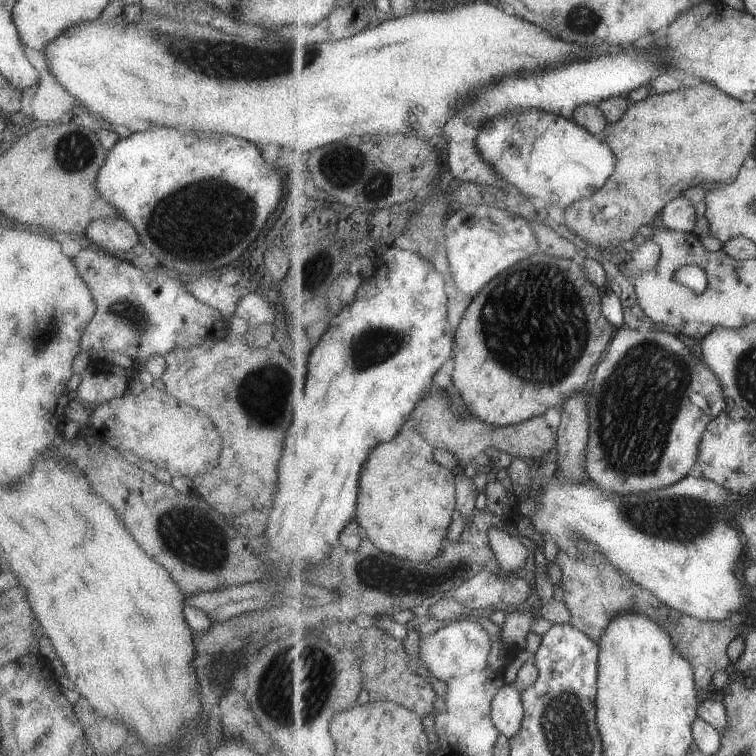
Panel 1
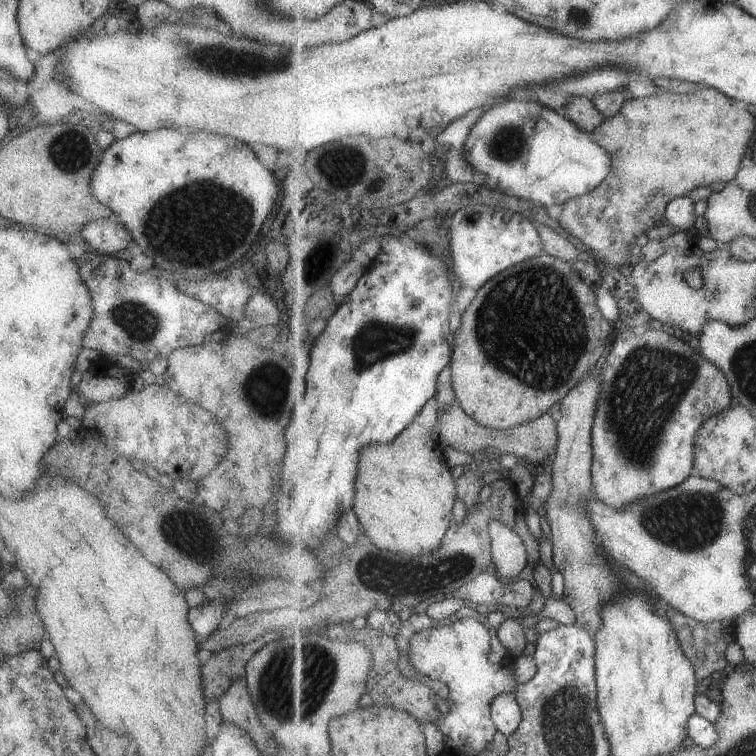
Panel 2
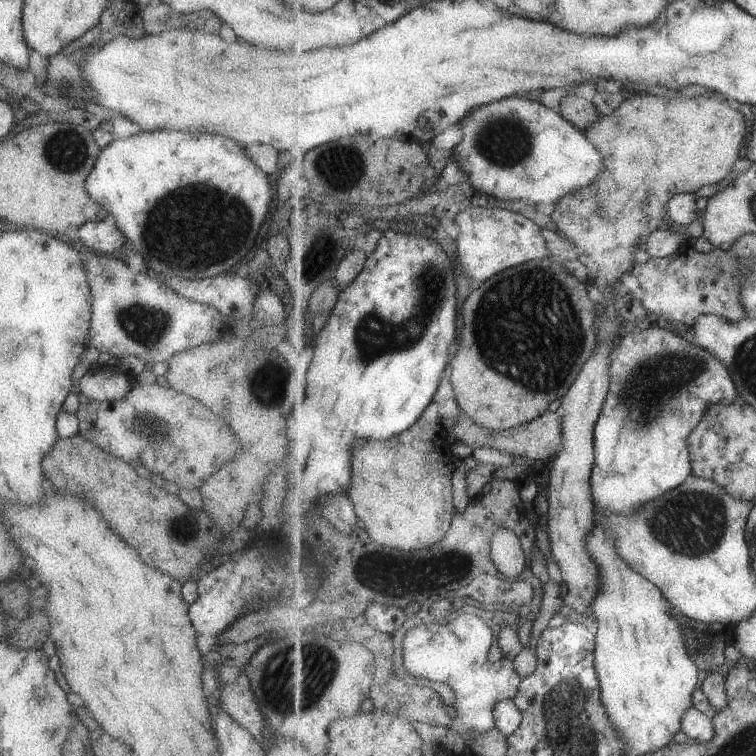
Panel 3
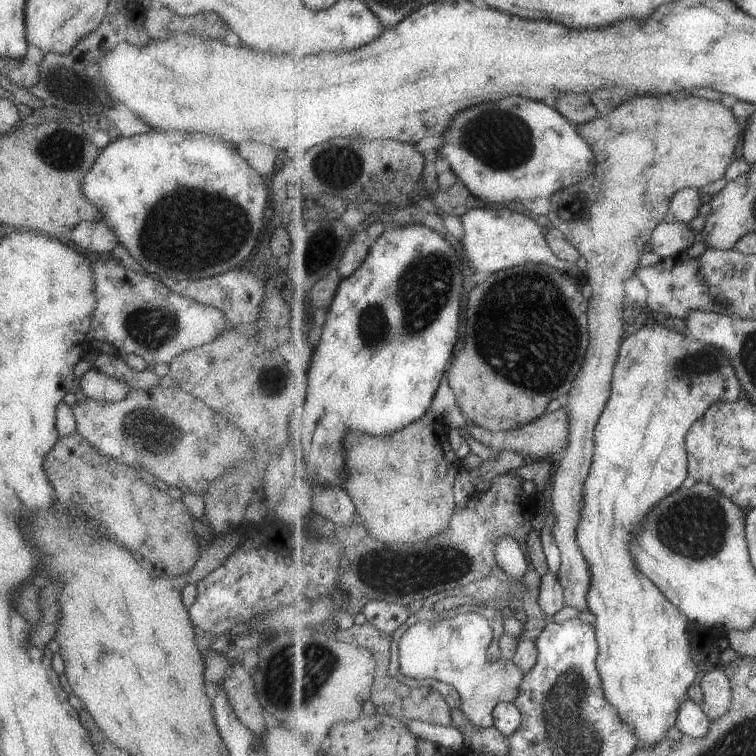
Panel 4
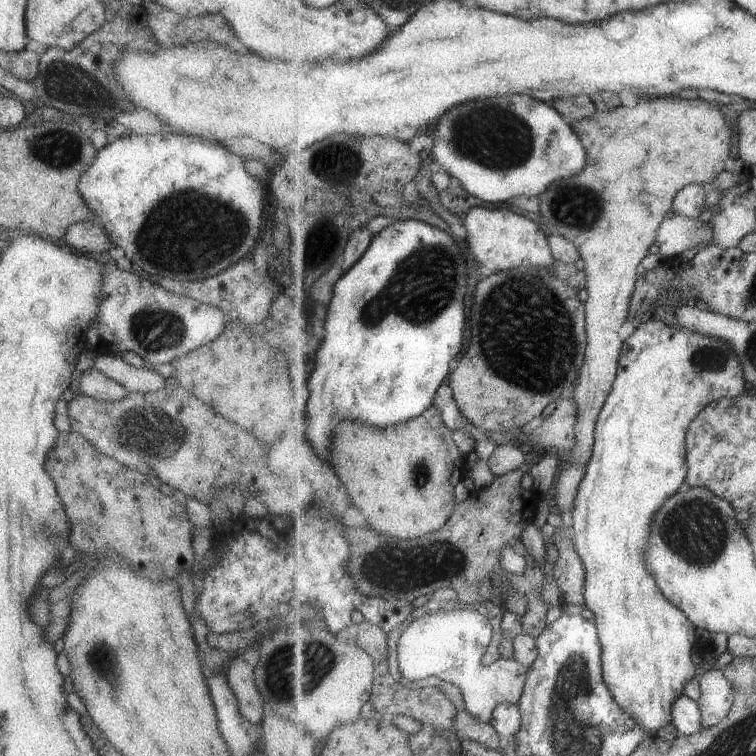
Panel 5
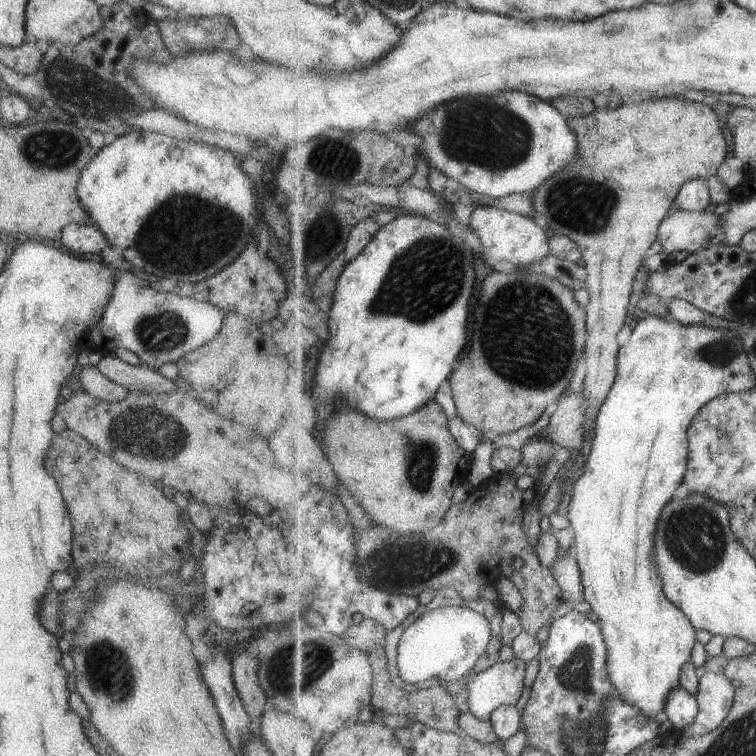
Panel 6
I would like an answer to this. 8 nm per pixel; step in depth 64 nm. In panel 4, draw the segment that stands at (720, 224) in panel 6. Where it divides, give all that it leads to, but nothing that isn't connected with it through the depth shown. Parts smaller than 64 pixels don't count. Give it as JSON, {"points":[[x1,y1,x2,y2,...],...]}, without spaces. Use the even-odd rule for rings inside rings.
{"points":[[663,221,654,231,650,244,652,252,664,259,685,252,700,236,687,222]]}

